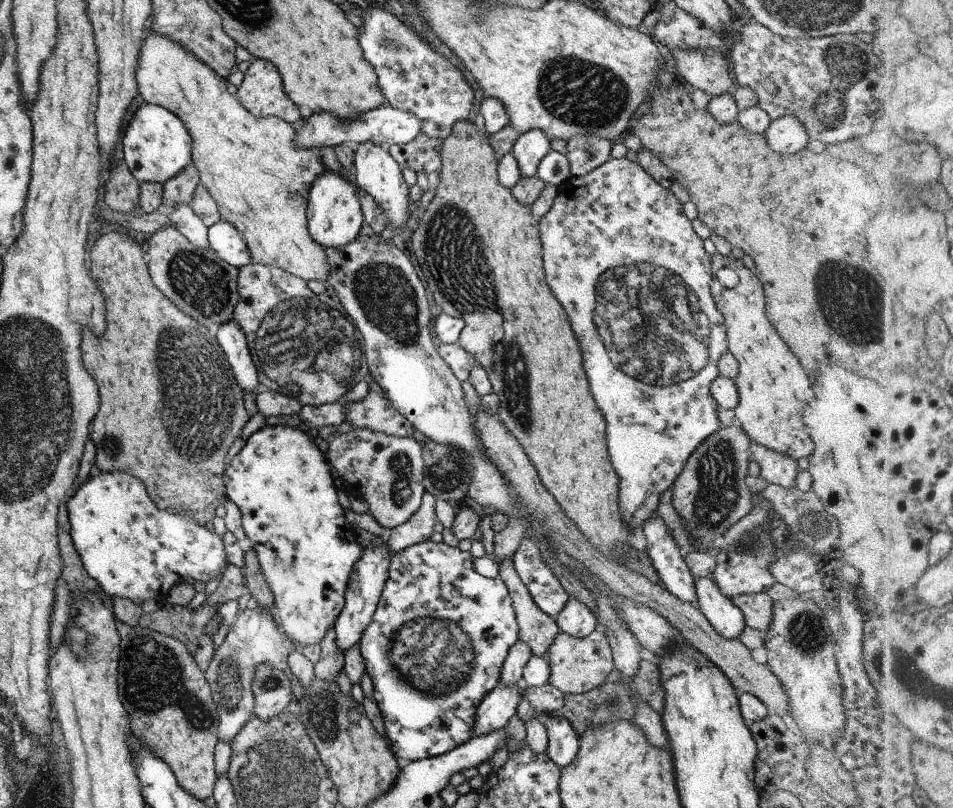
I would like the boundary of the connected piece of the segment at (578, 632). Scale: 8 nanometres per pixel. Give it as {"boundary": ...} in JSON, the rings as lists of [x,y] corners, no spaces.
{"boundary":[[[569,597],[555,618],[559,631],[572,637],[584,637],[597,629],[596,616],[581,601]]]}

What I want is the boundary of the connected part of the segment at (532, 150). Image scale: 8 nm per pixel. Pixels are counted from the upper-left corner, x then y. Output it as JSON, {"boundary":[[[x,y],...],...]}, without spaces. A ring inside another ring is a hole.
{"boundary":[[[539,129],[526,130],[515,139],[511,151],[521,177],[530,177],[536,174],[539,159],[550,149],[548,141],[543,131]]]}

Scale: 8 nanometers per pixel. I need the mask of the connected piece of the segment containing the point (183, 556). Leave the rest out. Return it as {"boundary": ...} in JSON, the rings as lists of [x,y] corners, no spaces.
{"boundary":[[[127,471],[100,472],[94,477],[89,475],[89,478],[86,481],[83,481],[75,492],[72,492],[71,496],[62,504],[62,506],[66,508],[70,524],[70,537],[82,565],[87,571],[87,574],[98,582],[100,589],[108,596],[108,598],[128,598],[140,605],[142,600],[153,598],[153,596],[157,596],[157,594],[167,594],[172,586],[183,582],[185,578],[193,578],[195,581],[205,583],[210,578],[213,578],[213,576],[221,574],[222,570],[226,567],[227,562],[224,555],[223,543],[219,535],[209,532],[204,526],[201,526],[187,516],[169,514],[168,512],[159,510],[146,493],[144,484]]]}

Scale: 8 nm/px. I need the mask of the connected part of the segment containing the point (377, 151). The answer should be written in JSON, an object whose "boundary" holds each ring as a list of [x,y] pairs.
{"boundary":[[[369,141],[359,143],[354,150],[353,166],[356,186],[371,196],[375,204],[379,206],[381,213],[385,214],[387,223],[391,221],[395,226],[403,226],[409,216],[406,210],[408,186],[402,179],[402,170],[388,150]]]}

